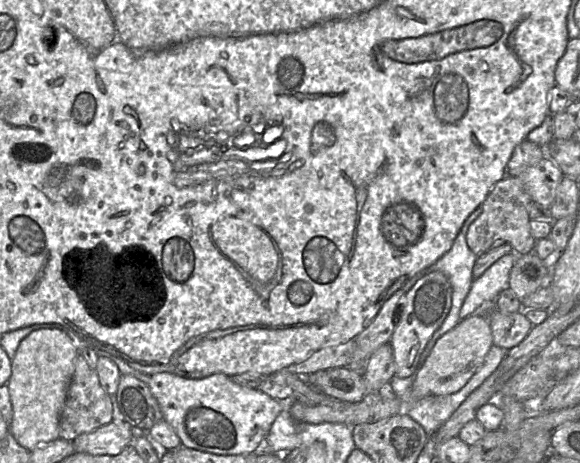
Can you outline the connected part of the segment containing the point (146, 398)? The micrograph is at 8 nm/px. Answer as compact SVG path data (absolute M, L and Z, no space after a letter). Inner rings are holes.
M122 375L115 395L119 409L136 432L148 433L163 415L149 386L131 375Z

